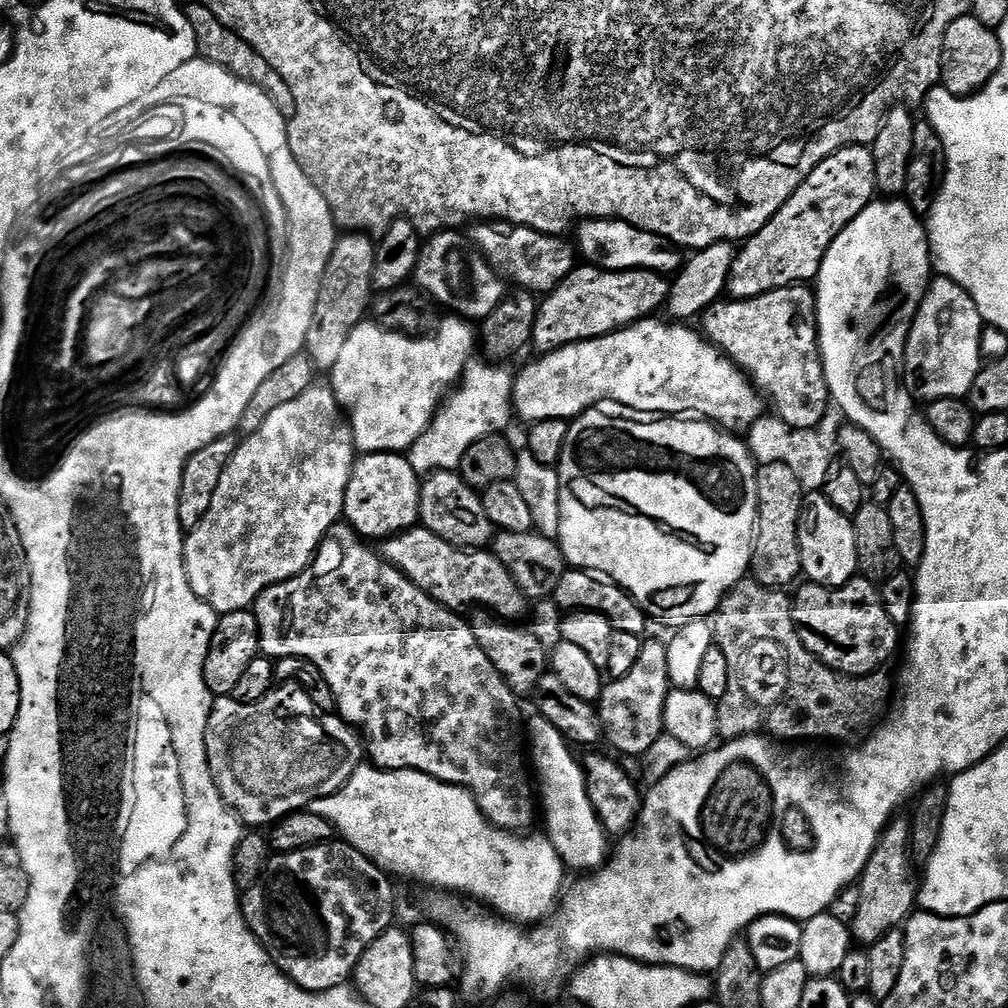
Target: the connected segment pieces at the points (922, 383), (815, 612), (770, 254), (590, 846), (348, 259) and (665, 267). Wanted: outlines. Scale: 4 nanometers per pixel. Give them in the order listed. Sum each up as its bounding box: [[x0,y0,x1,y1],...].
[[904,275,985,402],[792,578,898,676],[727,144,877,300],[526,714,610,874],[306,230,377,373],[579,218,682,274]]

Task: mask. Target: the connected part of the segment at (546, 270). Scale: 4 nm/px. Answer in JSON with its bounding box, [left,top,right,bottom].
[472,220,578,294]

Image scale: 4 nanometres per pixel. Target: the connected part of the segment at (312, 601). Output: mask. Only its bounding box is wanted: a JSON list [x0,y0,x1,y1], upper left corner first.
[254,522,538,833]

